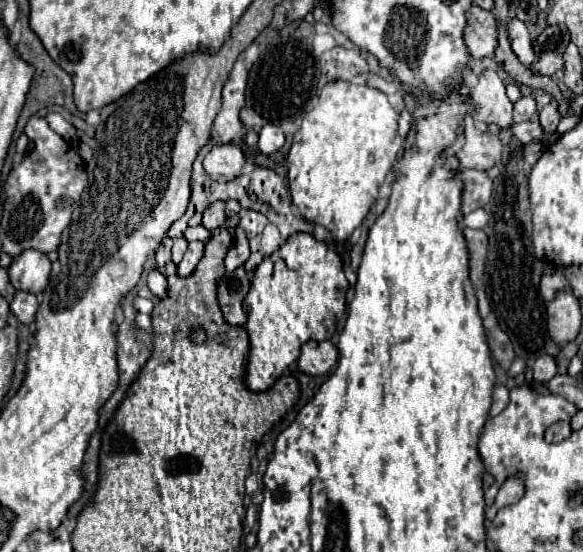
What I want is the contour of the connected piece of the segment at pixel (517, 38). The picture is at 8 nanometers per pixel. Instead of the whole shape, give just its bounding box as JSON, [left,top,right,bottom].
[509,16,535,66]

